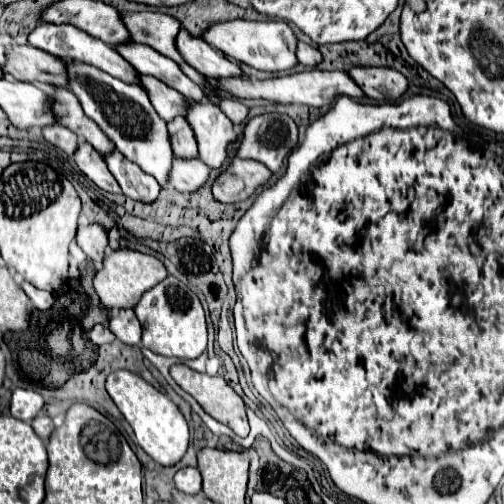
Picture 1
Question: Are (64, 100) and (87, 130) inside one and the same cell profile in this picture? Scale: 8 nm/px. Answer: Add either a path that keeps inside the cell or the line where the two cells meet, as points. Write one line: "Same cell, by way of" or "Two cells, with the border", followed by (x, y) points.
Same cell, by way of (76, 116)

